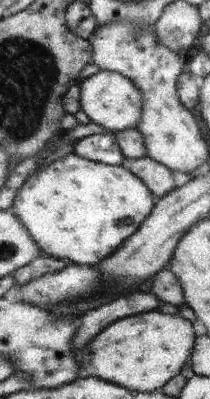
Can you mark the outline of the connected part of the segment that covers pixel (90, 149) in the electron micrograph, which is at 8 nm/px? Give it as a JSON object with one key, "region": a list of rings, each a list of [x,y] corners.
{"region":[[[106,131],[79,140],[73,146],[73,153],[89,161],[115,166],[124,158],[114,134]]]}

